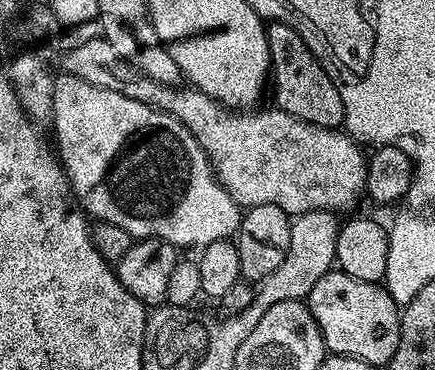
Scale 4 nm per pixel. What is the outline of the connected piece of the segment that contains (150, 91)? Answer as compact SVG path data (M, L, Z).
M100 37L85 39L74 47L69 47L61 55L60 70L67 75L79 77L79 81L87 81L87 85L99 85L99 89L111 89L111 93L123 93L123 97L131 97L135 101L143 101L151 109L159 113L167 113L179 121L199 141L203 153L217 174L217 180L227 189L227 193L236 201L238 207L248 209L255 205L279 205L291 217L311 213L312 211L332 211L341 213L360 195L367 191L367 155L344 130L332 127L311 125L297 117L291 117L286 111L270 109L234 109L225 107L219 101L207 97L207 93L198 91L192 85L163 85L159 81L151 81L139 69L127 65L119 53L115 53L112 45Z

